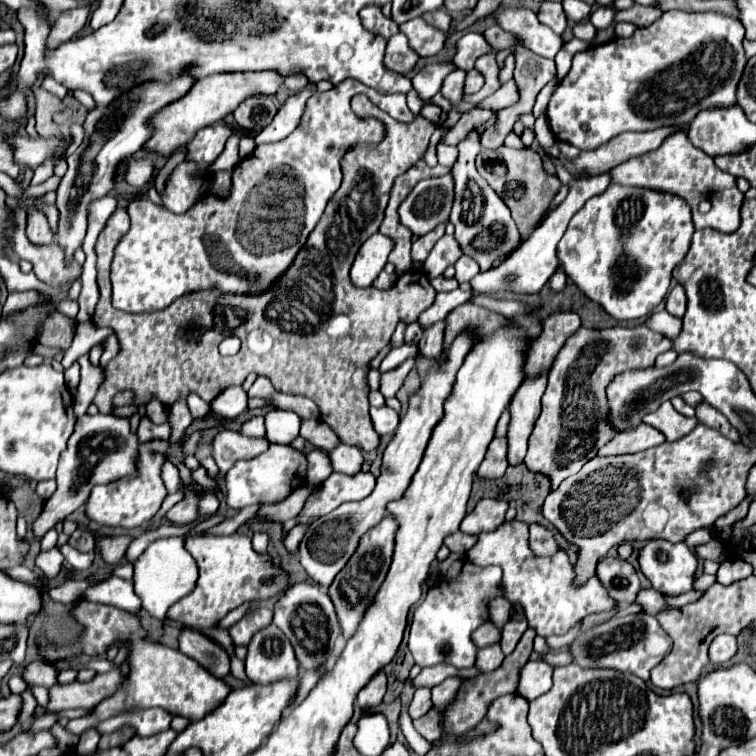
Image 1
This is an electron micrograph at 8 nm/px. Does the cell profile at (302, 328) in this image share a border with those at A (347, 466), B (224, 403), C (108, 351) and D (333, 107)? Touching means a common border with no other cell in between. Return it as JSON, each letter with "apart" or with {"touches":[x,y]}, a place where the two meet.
{"A":{"touches":[351,445]},"B":{"touches":[223,389]},"C":{"touches":[117,351]},"D":{"touches":[345,153]}}

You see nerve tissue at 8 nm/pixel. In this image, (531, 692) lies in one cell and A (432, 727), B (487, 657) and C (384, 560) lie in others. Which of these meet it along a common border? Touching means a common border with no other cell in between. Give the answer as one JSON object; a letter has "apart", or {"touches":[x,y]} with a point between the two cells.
{"A":{"touches":[518,676]},"B":"apart","C":"apart"}

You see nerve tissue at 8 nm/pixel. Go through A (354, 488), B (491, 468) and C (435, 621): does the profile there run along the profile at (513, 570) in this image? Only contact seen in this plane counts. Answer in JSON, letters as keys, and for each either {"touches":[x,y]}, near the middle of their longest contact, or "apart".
{"A":"apart","B":"apart","C":{"touches":[486,566]}}

